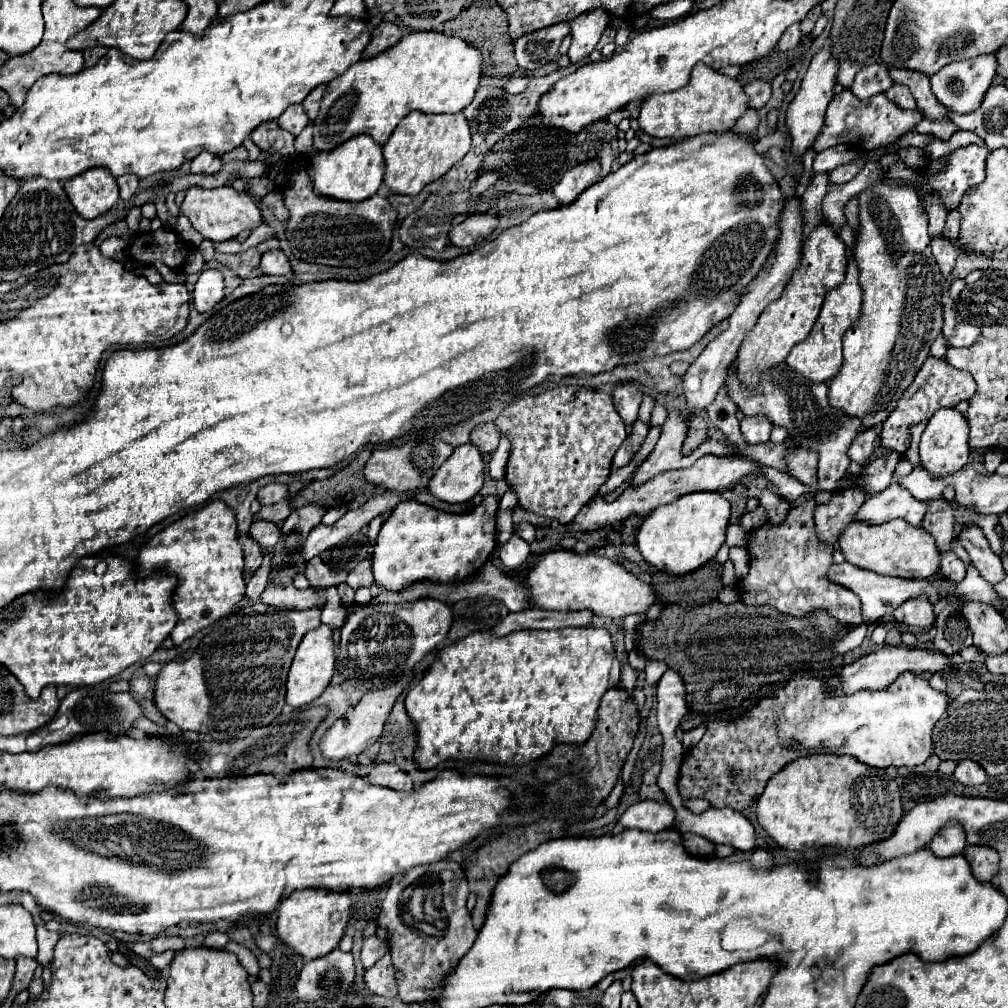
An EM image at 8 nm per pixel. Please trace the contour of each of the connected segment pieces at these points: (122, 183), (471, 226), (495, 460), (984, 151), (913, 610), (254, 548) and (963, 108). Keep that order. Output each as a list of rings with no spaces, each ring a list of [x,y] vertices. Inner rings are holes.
[[[124,174],[124,176],[116,178],[116,182],[118,182],[118,188],[120,188],[120,198],[124,202],[128,202],[136,194],[136,190],[138,190],[138,176]]]
[[[472,214],[458,226],[454,226],[448,234],[452,246],[478,246],[484,238],[488,238],[496,228],[494,214]]]
[[[504,436],[496,448],[496,452],[492,454],[490,460],[490,476],[494,480],[502,480],[506,474],[506,462],[508,462],[508,454],[510,454],[510,440]]]
[[[964,146],[950,154],[950,160],[938,176],[928,176],[926,168],[918,170],[928,180],[928,186],[942,196],[948,210],[954,210],[964,192],[986,178],[986,158],[990,150],[986,146]]]
[[[910,600],[900,604],[900,608],[894,612],[894,618],[898,624],[910,628],[930,628],[936,620],[932,604],[928,604],[928,600]]]
[[[240,534],[238,542],[240,542],[242,550],[244,550],[244,560],[246,560],[244,576],[246,576],[246,578],[250,578],[250,576],[252,576],[252,574],[254,574],[254,572],[260,568],[264,552],[262,552],[260,544],[256,544],[256,540],[252,540],[248,534]]]
[[[986,54],[986,56],[978,56],[978,58],[970,58],[970,60],[962,60],[962,62],[952,62],[948,66],[944,66],[940,72],[936,72],[934,76],[930,76],[930,84],[932,84],[932,94],[940,100],[940,104],[944,104],[948,110],[954,110],[958,114],[968,114],[974,112],[982,100],[986,90],[992,84],[992,78],[996,76],[996,56],[994,54]]]

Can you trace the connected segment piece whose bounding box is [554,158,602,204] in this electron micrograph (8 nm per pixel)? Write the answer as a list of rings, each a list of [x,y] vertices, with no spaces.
[[[598,158],[576,164],[554,186],[554,196],[562,204],[572,204],[588,186],[596,184],[598,180],[602,180],[602,176],[600,176],[600,160]]]

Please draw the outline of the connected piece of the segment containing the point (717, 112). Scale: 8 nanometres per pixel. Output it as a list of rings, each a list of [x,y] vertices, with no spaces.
[[[698,64],[692,70],[690,82],[666,94],[652,94],[642,102],[638,124],[640,130],[654,138],[672,138],[684,140],[702,132],[726,132],[730,130],[736,120],[748,110],[748,96],[744,96],[742,84],[734,78],[728,78],[704,64]]]

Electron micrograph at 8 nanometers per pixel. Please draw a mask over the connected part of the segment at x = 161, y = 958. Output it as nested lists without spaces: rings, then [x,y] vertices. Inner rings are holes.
[[[172,950],[162,952],[162,954],[154,954],[154,956],[150,958],[150,964],[152,964],[154,968],[158,968],[158,970],[164,970],[164,968],[168,968],[168,964],[172,962],[174,956],[176,956],[176,952],[172,952]]]

